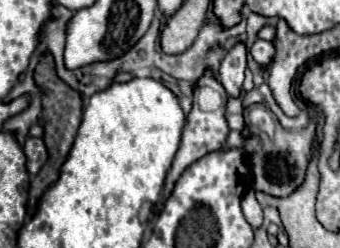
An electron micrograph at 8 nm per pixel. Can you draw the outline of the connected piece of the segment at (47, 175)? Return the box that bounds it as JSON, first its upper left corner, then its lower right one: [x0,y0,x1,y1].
[29,53,83,213]

